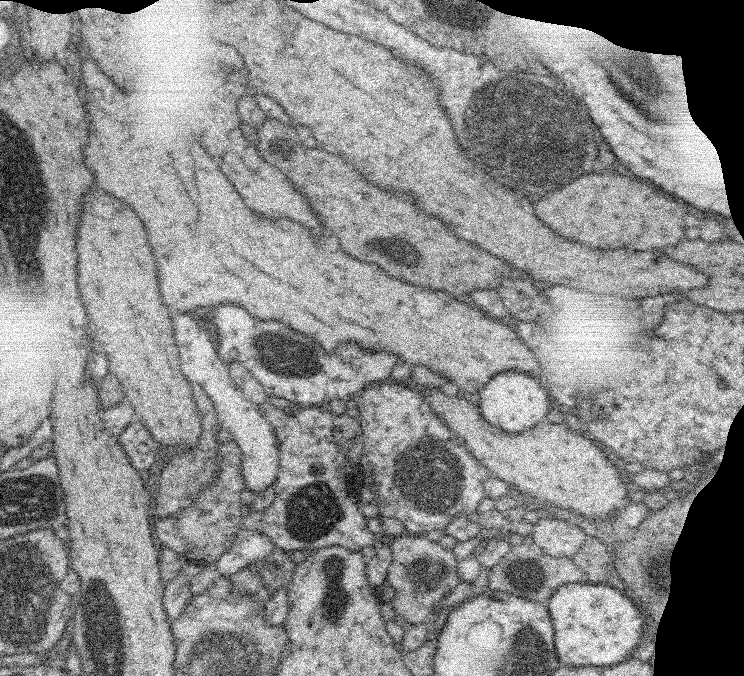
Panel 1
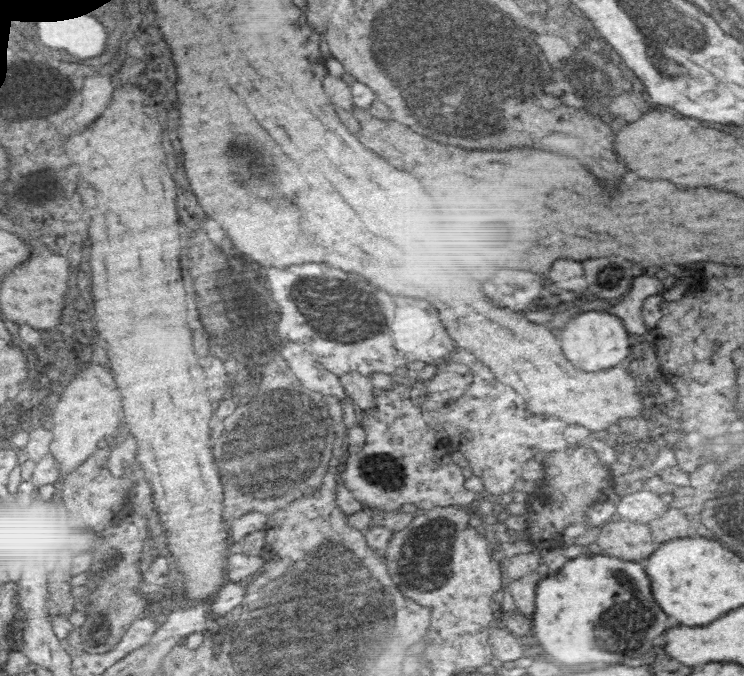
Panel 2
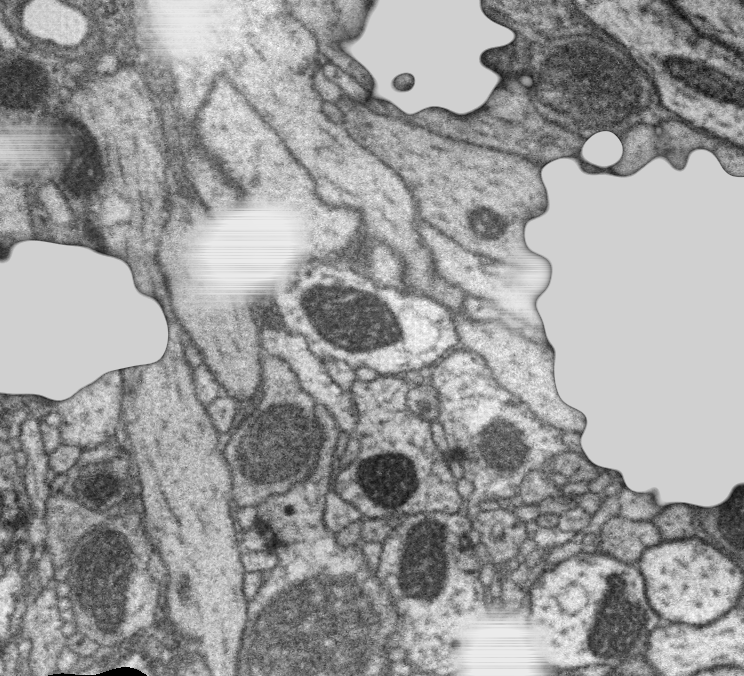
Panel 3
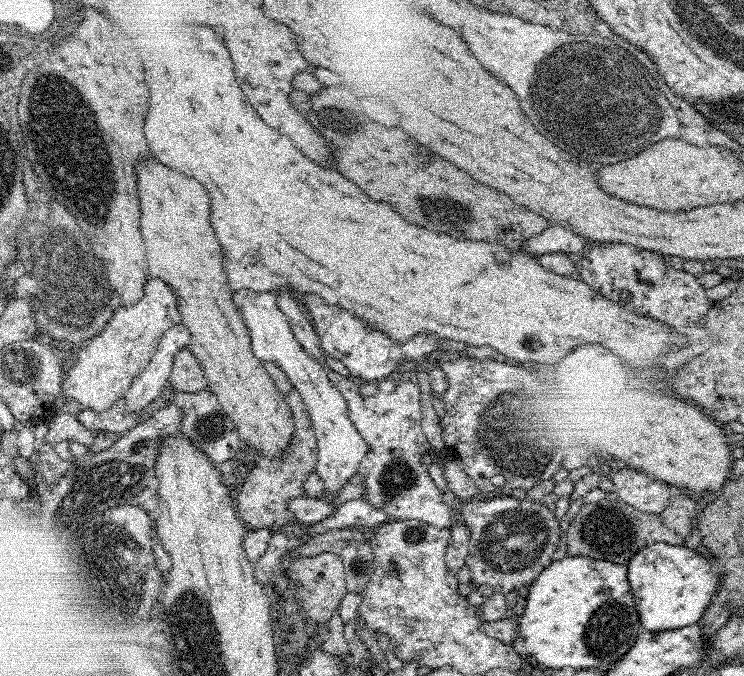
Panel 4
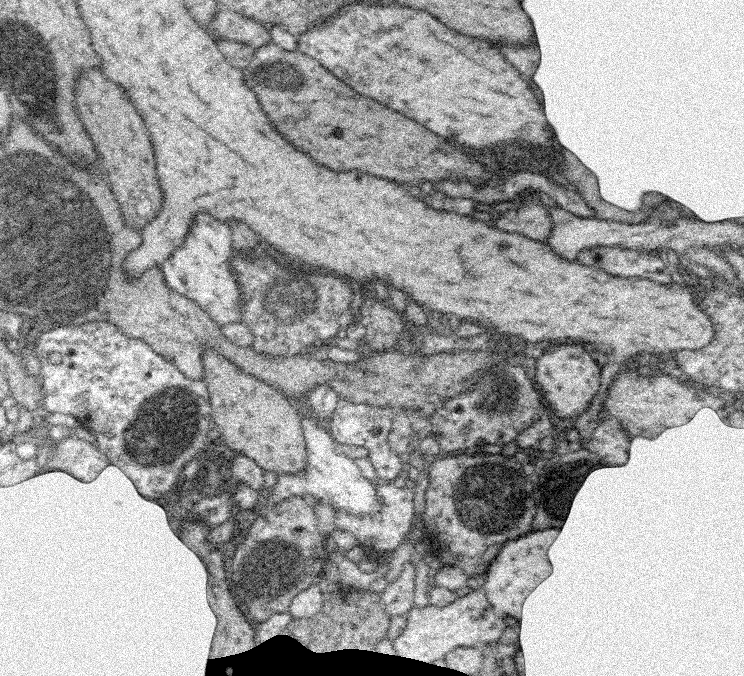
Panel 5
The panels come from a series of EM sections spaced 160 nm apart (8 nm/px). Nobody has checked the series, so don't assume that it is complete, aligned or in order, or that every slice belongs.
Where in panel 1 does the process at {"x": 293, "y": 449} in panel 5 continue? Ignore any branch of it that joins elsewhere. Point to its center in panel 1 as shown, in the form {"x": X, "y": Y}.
{"x": 118, "y": 276}

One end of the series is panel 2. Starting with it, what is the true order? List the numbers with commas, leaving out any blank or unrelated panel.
2, 3, 1, 4, 5

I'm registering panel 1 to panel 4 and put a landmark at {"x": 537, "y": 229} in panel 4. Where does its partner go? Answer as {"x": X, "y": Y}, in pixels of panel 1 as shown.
{"x": 465, "y": 266}

